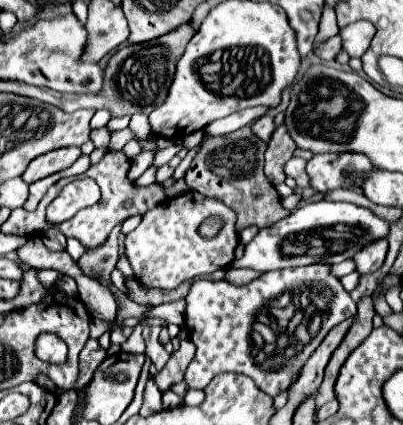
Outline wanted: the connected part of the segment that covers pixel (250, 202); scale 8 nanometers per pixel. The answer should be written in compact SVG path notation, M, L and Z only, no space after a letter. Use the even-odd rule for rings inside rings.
M244 126L226 136L208 136L202 140L200 150L196 152L184 180L190 190L196 190L204 196L214 196L232 206L238 214L238 230L246 226L266 228L280 218L286 218L290 212L282 208L280 196L264 174L264 152L266 142L262 142L250 126Z

